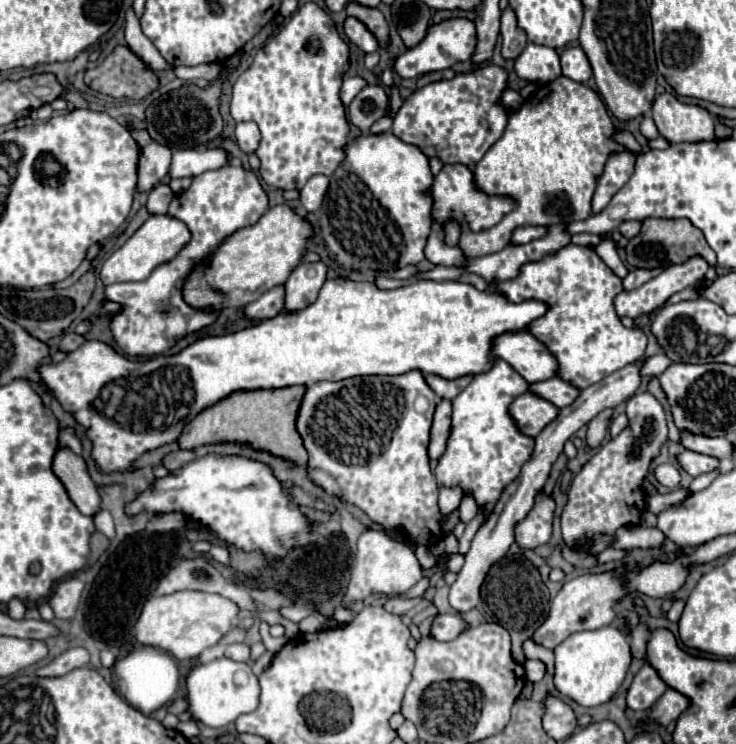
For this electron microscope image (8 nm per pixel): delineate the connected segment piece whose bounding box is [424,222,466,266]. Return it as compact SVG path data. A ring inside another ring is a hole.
M438 222L432 223L432 232L428 236L428 244L426 244L426 258L432 262L432 264L440 264L440 266L456 266L456 264L464 264L466 258L464 254L460 254L460 248L458 246L448 246L444 244L444 234L442 234L442 228Z

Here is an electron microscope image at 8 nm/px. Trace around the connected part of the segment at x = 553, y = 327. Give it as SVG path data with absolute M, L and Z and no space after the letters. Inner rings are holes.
M570 244L556 254L544 256L540 262L522 266L520 274L512 282L498 284L498 290L508 294L512 302L522 302L524 298L548 302L548 314L540 322L532 322L530 334L558 358L558 376L582 390L644 356L646 334L622 326L614 310L614 296L624 290L622 278L604 264L594 248Z

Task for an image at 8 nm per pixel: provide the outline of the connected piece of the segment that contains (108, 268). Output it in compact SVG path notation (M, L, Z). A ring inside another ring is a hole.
M166 214L150 216L134 232L134 236L124 246L120 246L104 262L104 266L100 270L100 280L104 282L104 286L116 284L116 282L140 282L140 280L146 280L156 266L172 260L180 252L180 246L184 246L184 242L188 242L188 228L180 220L168 218Z

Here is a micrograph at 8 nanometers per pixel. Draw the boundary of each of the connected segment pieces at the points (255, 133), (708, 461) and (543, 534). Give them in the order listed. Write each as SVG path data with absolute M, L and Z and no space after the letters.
M240 122L236 126L236 142L242 152L254 154L260 144L260 130L256 130L254 122Z
M692 450L680 452L678 454L678 462L690 476L700 476L700 474L706 474L706 472L712 472L712 470L720 468L720 462L716 458L704 456L704 454L696 454Z
M540 490L536 494L532 510L524 516L522 522L514 526L514 540L522 550L536 550L538 546L550 540L554 508L554 496L544 494L544 490Z

